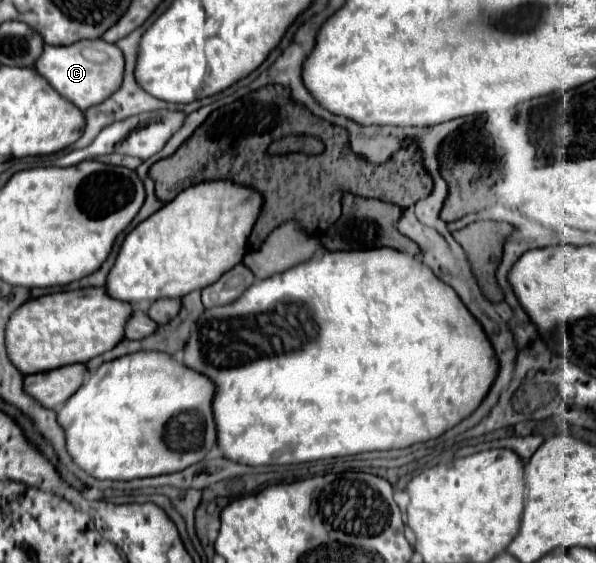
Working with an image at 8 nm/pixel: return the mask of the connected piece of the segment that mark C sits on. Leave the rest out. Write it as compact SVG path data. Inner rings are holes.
M94 39L94 41L78 41L66 47L44 45L40 59L36 59L32 67L52 85L52 89L56 89L62 97L66 97L80 111L84 111L108 99L120 87L124 57L116 45Z

